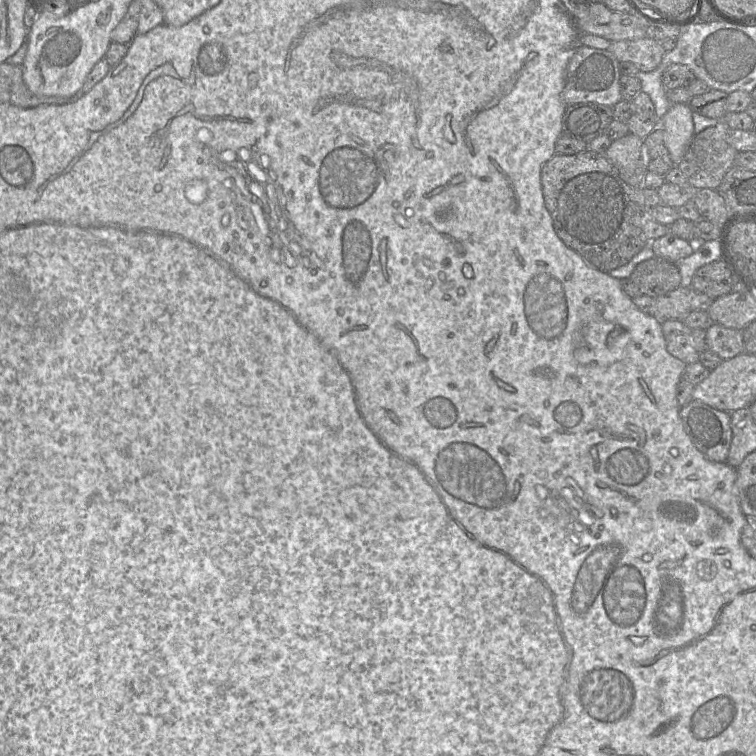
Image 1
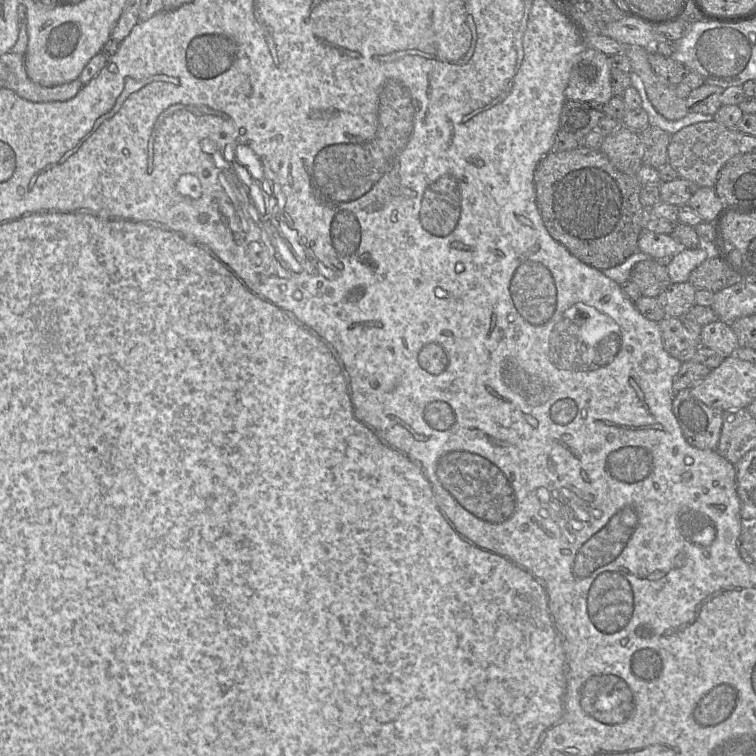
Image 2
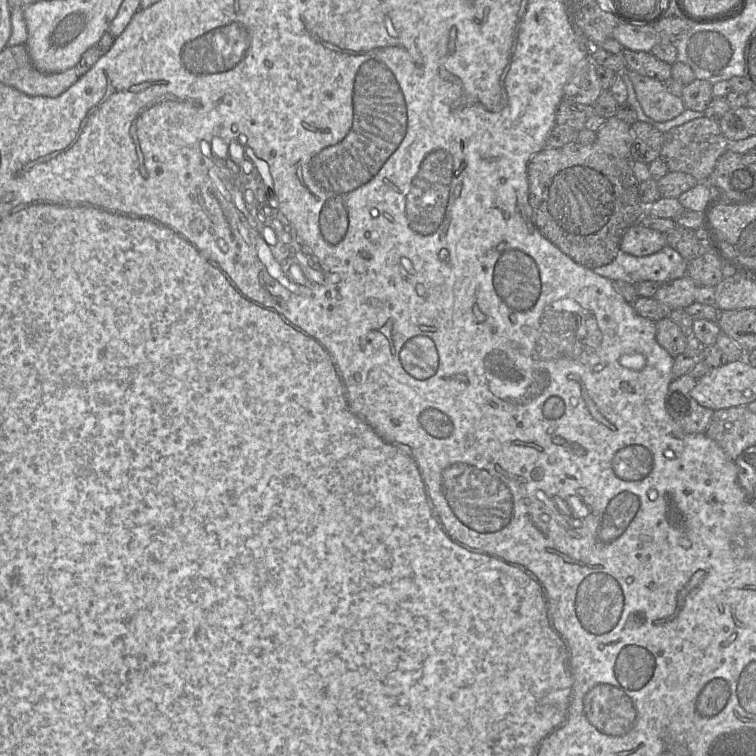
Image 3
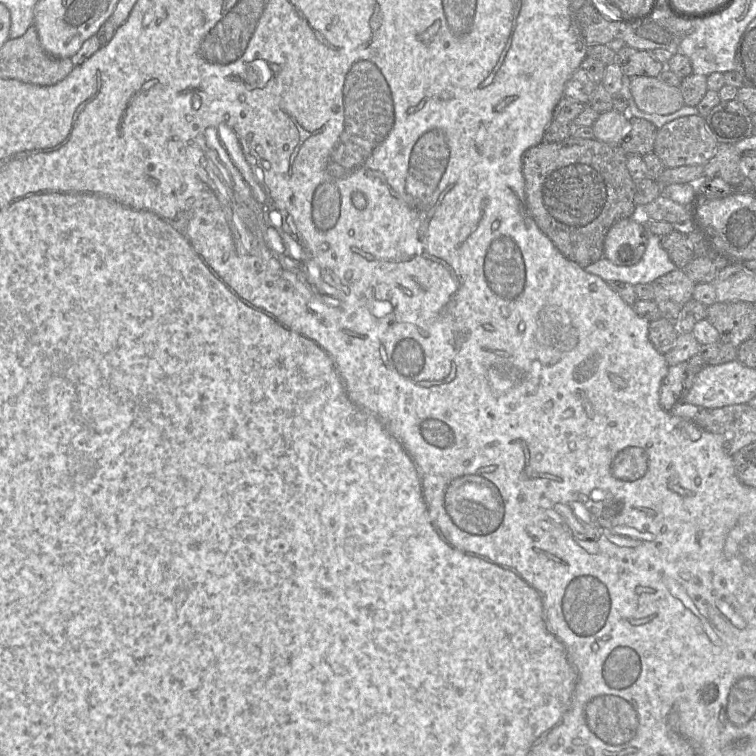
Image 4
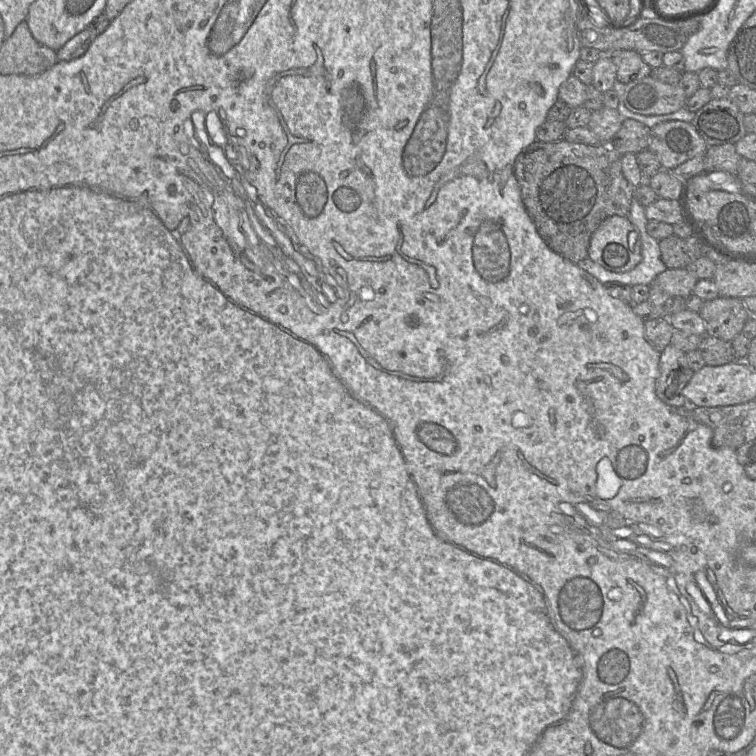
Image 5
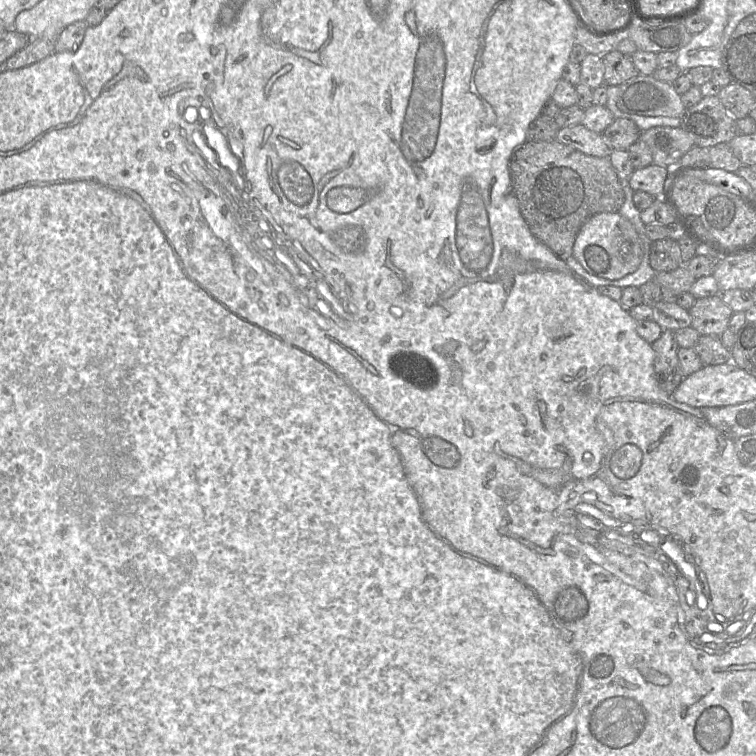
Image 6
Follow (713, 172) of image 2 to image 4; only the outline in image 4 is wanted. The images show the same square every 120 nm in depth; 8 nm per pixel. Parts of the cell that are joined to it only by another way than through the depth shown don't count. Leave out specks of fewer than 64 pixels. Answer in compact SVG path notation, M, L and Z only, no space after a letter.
M699 115L677 118L657 131L653 153L665 168L704 166L718 143Z

